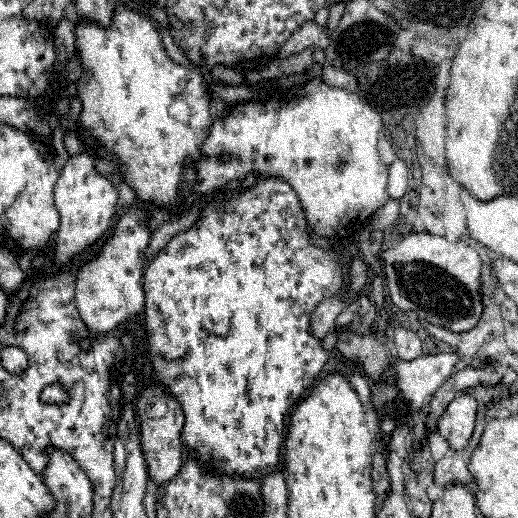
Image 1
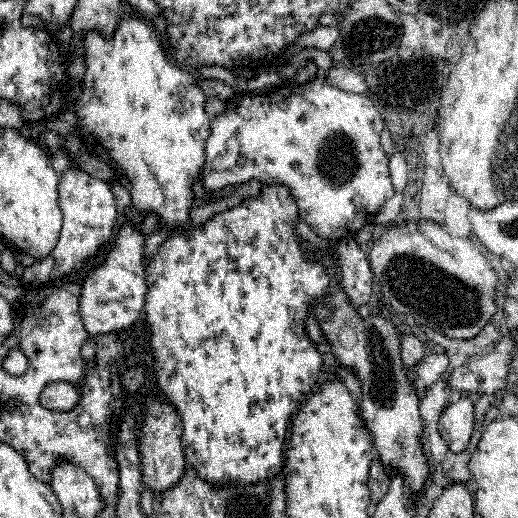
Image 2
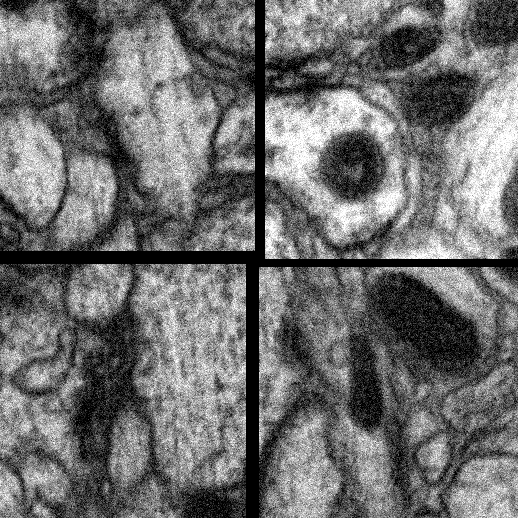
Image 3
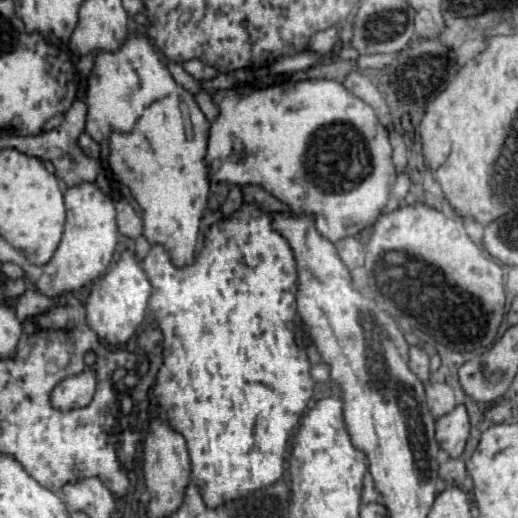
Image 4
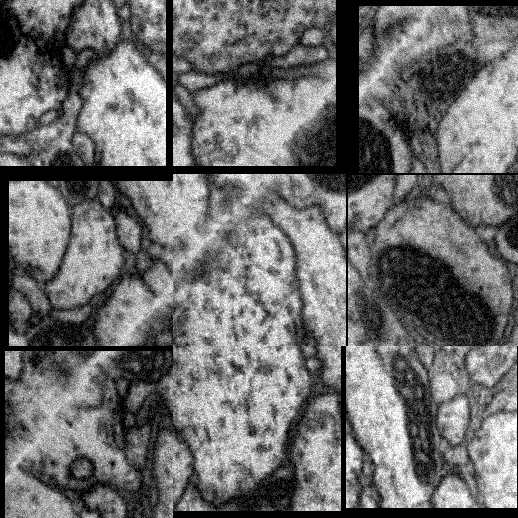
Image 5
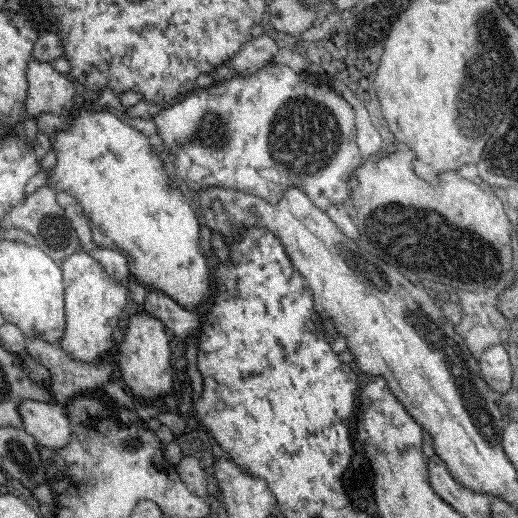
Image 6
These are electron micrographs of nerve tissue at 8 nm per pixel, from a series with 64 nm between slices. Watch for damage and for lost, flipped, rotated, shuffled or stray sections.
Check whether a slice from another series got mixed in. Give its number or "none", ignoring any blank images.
none

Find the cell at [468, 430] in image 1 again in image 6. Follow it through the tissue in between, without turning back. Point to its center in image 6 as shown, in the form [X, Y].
[497, 372]

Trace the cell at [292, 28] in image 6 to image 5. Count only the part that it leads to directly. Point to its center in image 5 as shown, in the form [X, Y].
[364, 43]

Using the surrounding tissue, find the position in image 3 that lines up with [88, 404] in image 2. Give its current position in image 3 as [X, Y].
[60, 388]

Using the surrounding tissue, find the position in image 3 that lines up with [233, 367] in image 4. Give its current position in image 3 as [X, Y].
[208, 368]

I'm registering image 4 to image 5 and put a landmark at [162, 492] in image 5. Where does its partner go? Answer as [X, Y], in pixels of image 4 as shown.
[154, 491]

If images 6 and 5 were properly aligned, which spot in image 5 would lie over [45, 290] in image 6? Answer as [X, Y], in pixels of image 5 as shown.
[51, 234]

